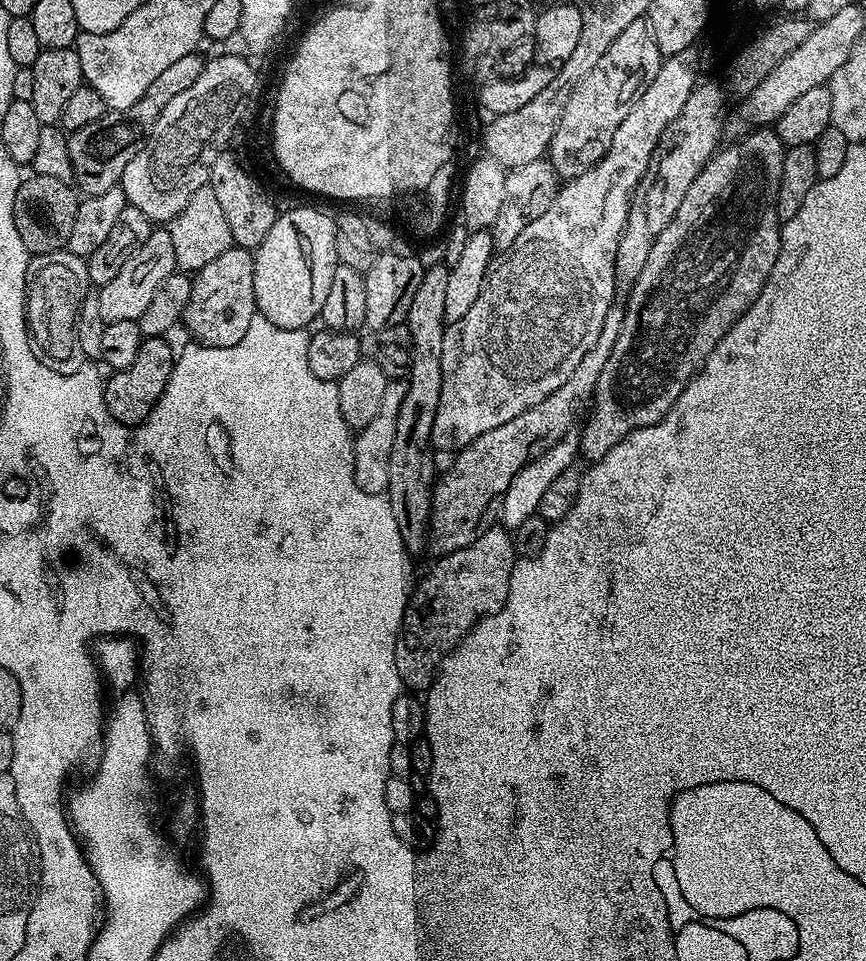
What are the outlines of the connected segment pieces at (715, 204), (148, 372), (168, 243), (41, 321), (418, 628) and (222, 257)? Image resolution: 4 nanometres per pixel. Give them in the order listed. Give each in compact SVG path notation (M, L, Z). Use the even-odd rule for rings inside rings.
M760 126L749 132L752 133L742 137L737 144L732 144L729 148L721 147L698 174L698 178L694 178L694 186L690 186L690 190L686 190L686 198L682 198L682 206L678 206L678 214L674 214L674 218L668 223L666 230L662 230L662 234L658 234L658 242L654 242L654 246L650 250L650 258L646 258L646 266L642 266L642 274L638 274L636 281L630 285L629 292L632 293L628 296L628 304L623 305L622 330L618 330L618 340L614 342L614 350L610 350L606 370L602 370L602 374L598 378L596 394L592 398L590 411L587 413L589 416L588 421L584 424L584 432L579 433L580 456L583 459L592 460L591 462L603 461L613 448L620 445L622 438L628 437L635 428L644 429L646 426L654 426L663 416L668 415L674 402L681 399L684 387L691 384L693 376L699 373L701 366L708 363L714 346L722 343L724 337L737 327L736 319L758 298L758 294L766 286L766 278L772 277L780 249L782 227L782 221L776 214L776 195L778 186L782 182L782 162L786 149L776 131L771 127Z
M150 336L141 339L138 354L130 366L115 369L104 381L104 405L118 422L123 424L141 424L154 410L154 406L162 398L162 390L166 390L166 382L170 382L172 368L176 365L177 353L172 352L169 341L163 336Z
M153 227L150 238L126 258L126 266L110 278L110 282L99 285L98 291L98 314L102 314L105 324L110 322L139 322L146 306L150 306L150 298L154 298L154 290L171 272L177 271L176 259L174 258L174 242L170 238L167 227Z
M41 252L28 261L24 278L24 318L31 343L52 373L70 374L84 367L86 357L78 346L76 319L90 291L88 262L73 252Z
M485 527L470 546L439 557L436 565L421 580L419 577L413 587L394 650L398 678L405 689L427 689L436 676L436 669L477 620L502 610L518 553L508 537L511 535L503 527L495 527Z
M231 247L226 254L218 254L214 262L206 262L192 276L190 300L186 302L186 310L182 317L183 327L188 327L193 341L206 345L207 348L225 348L234 346L246 338L246 330L250 330L250 322L258 315L254 298L254 256L247 248Z

